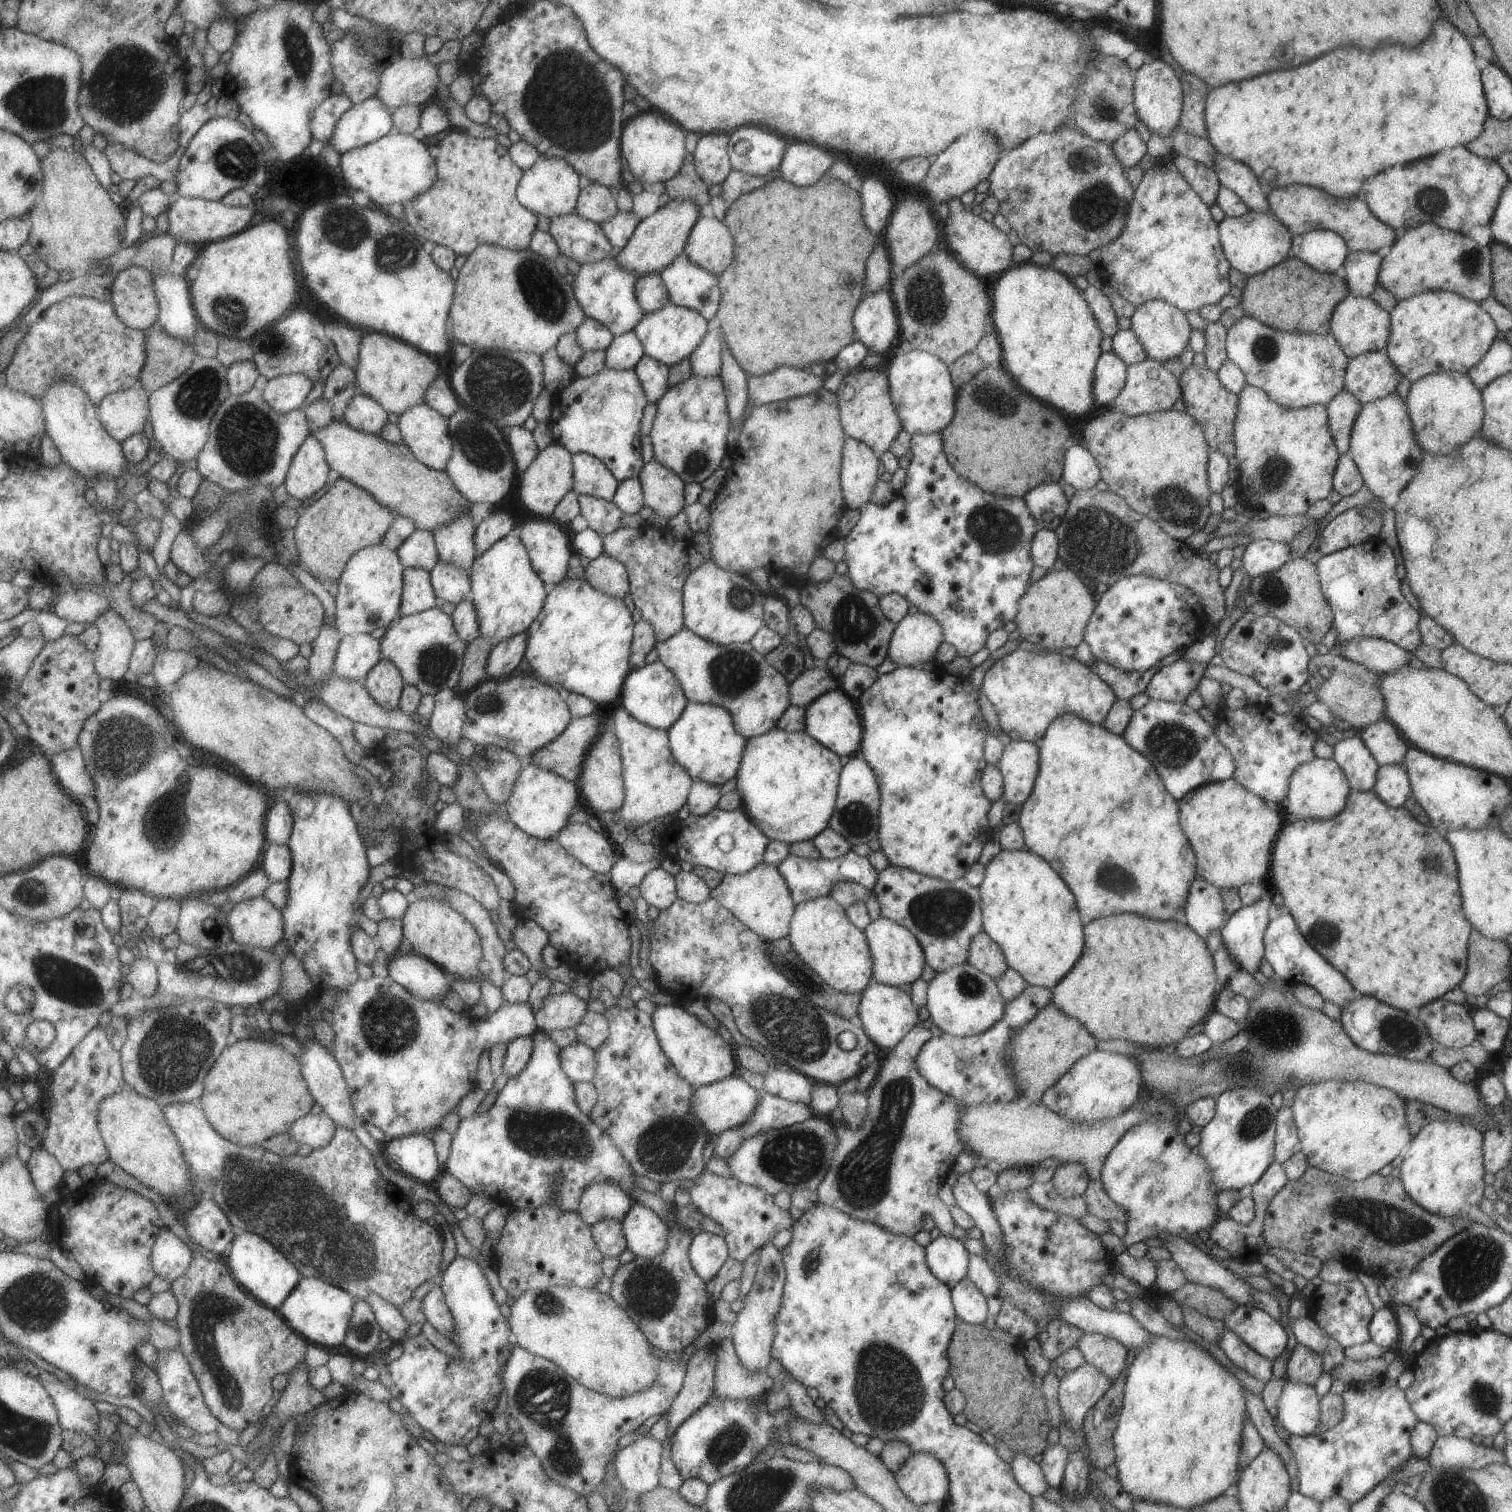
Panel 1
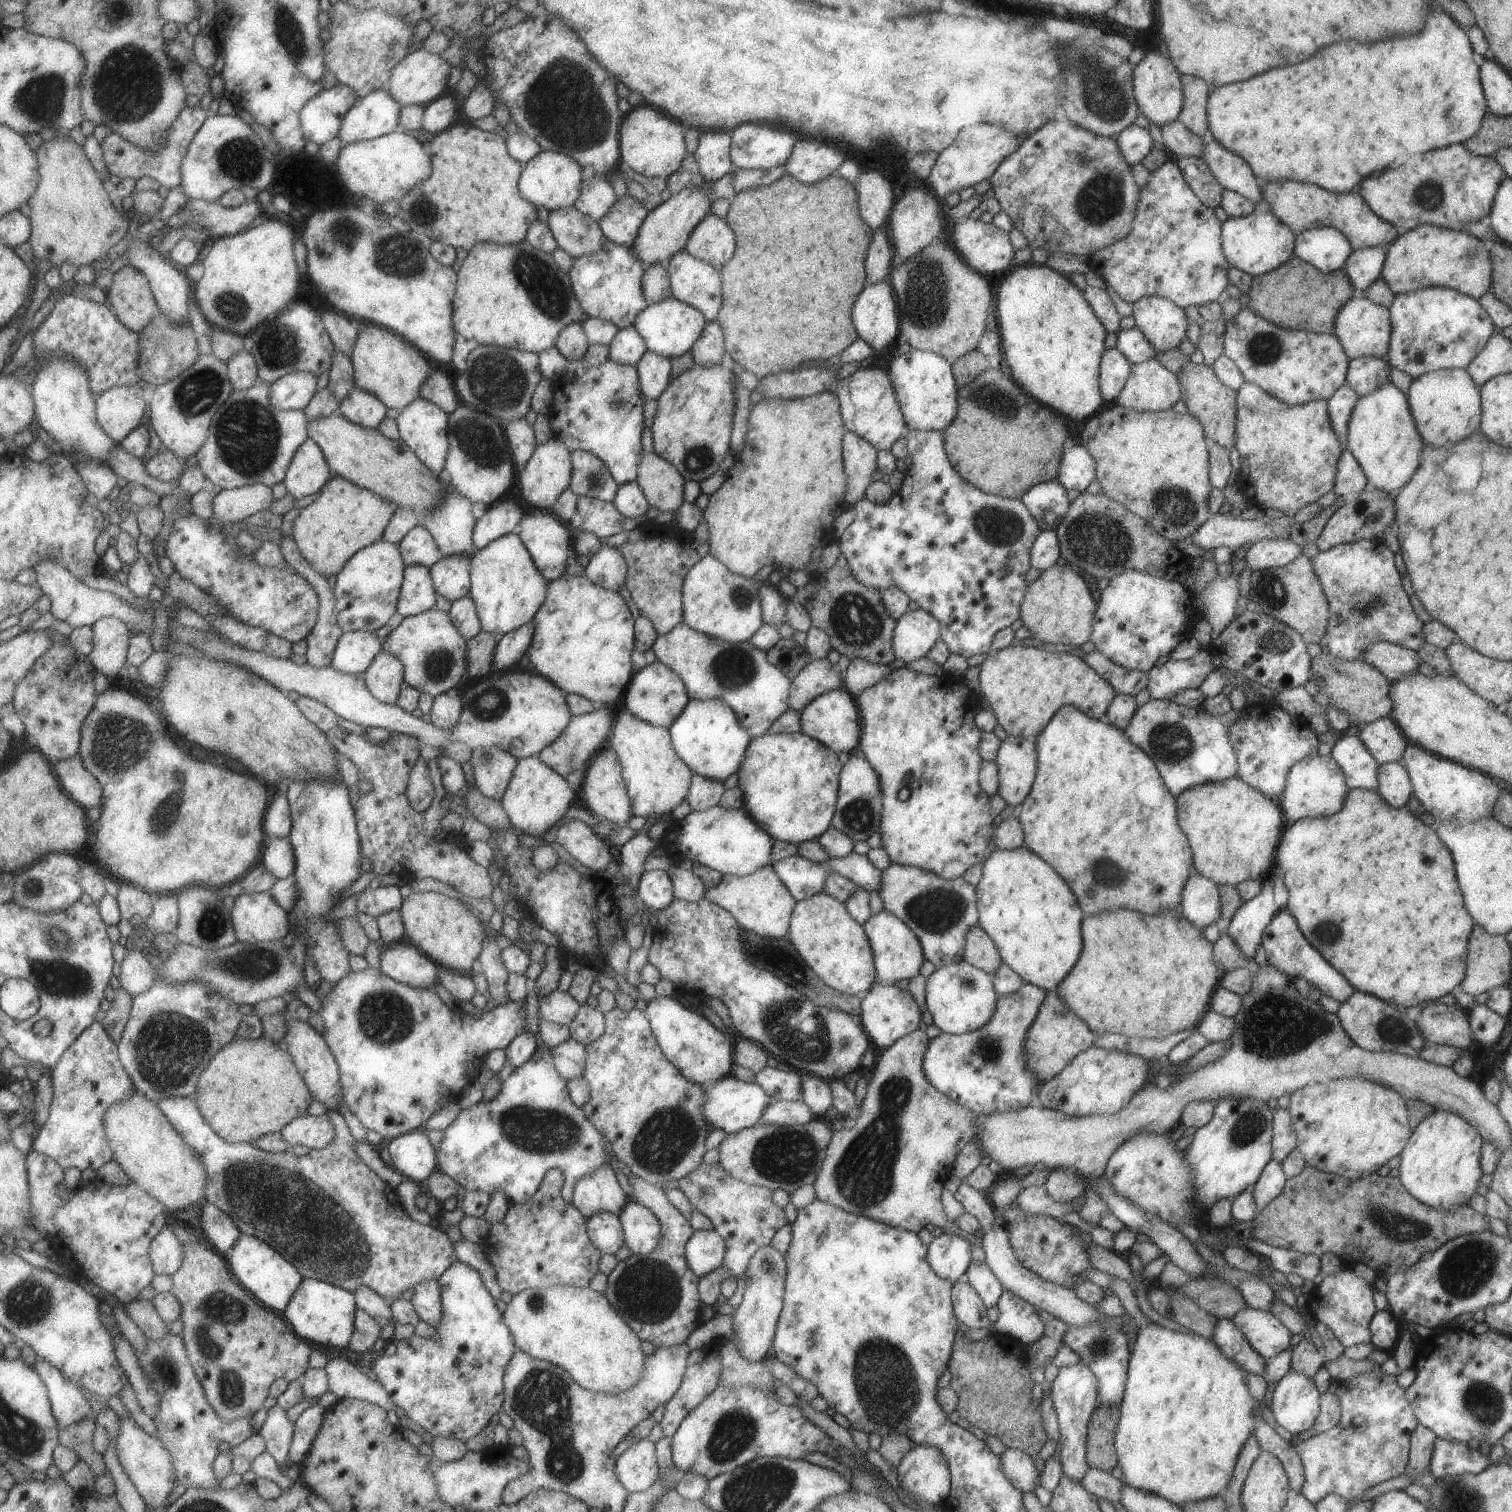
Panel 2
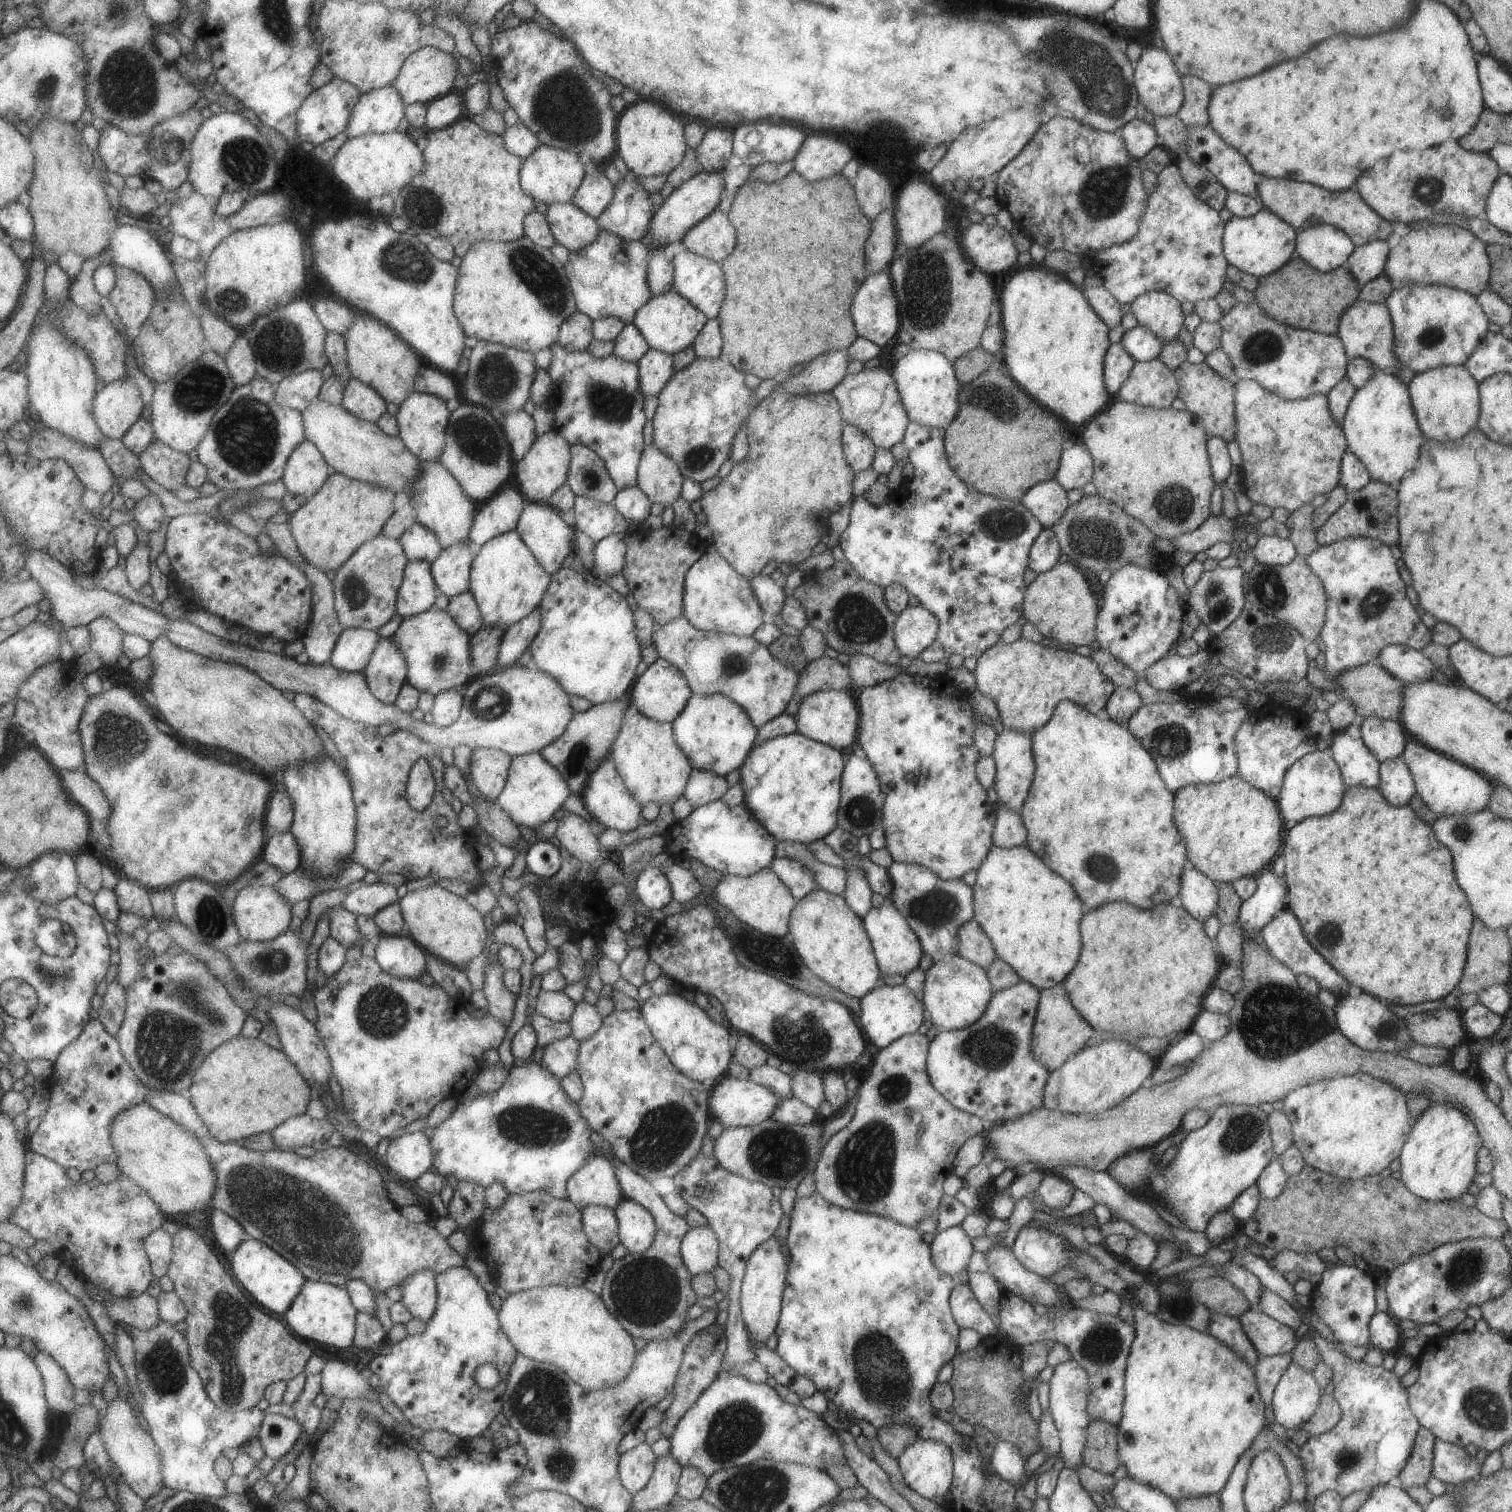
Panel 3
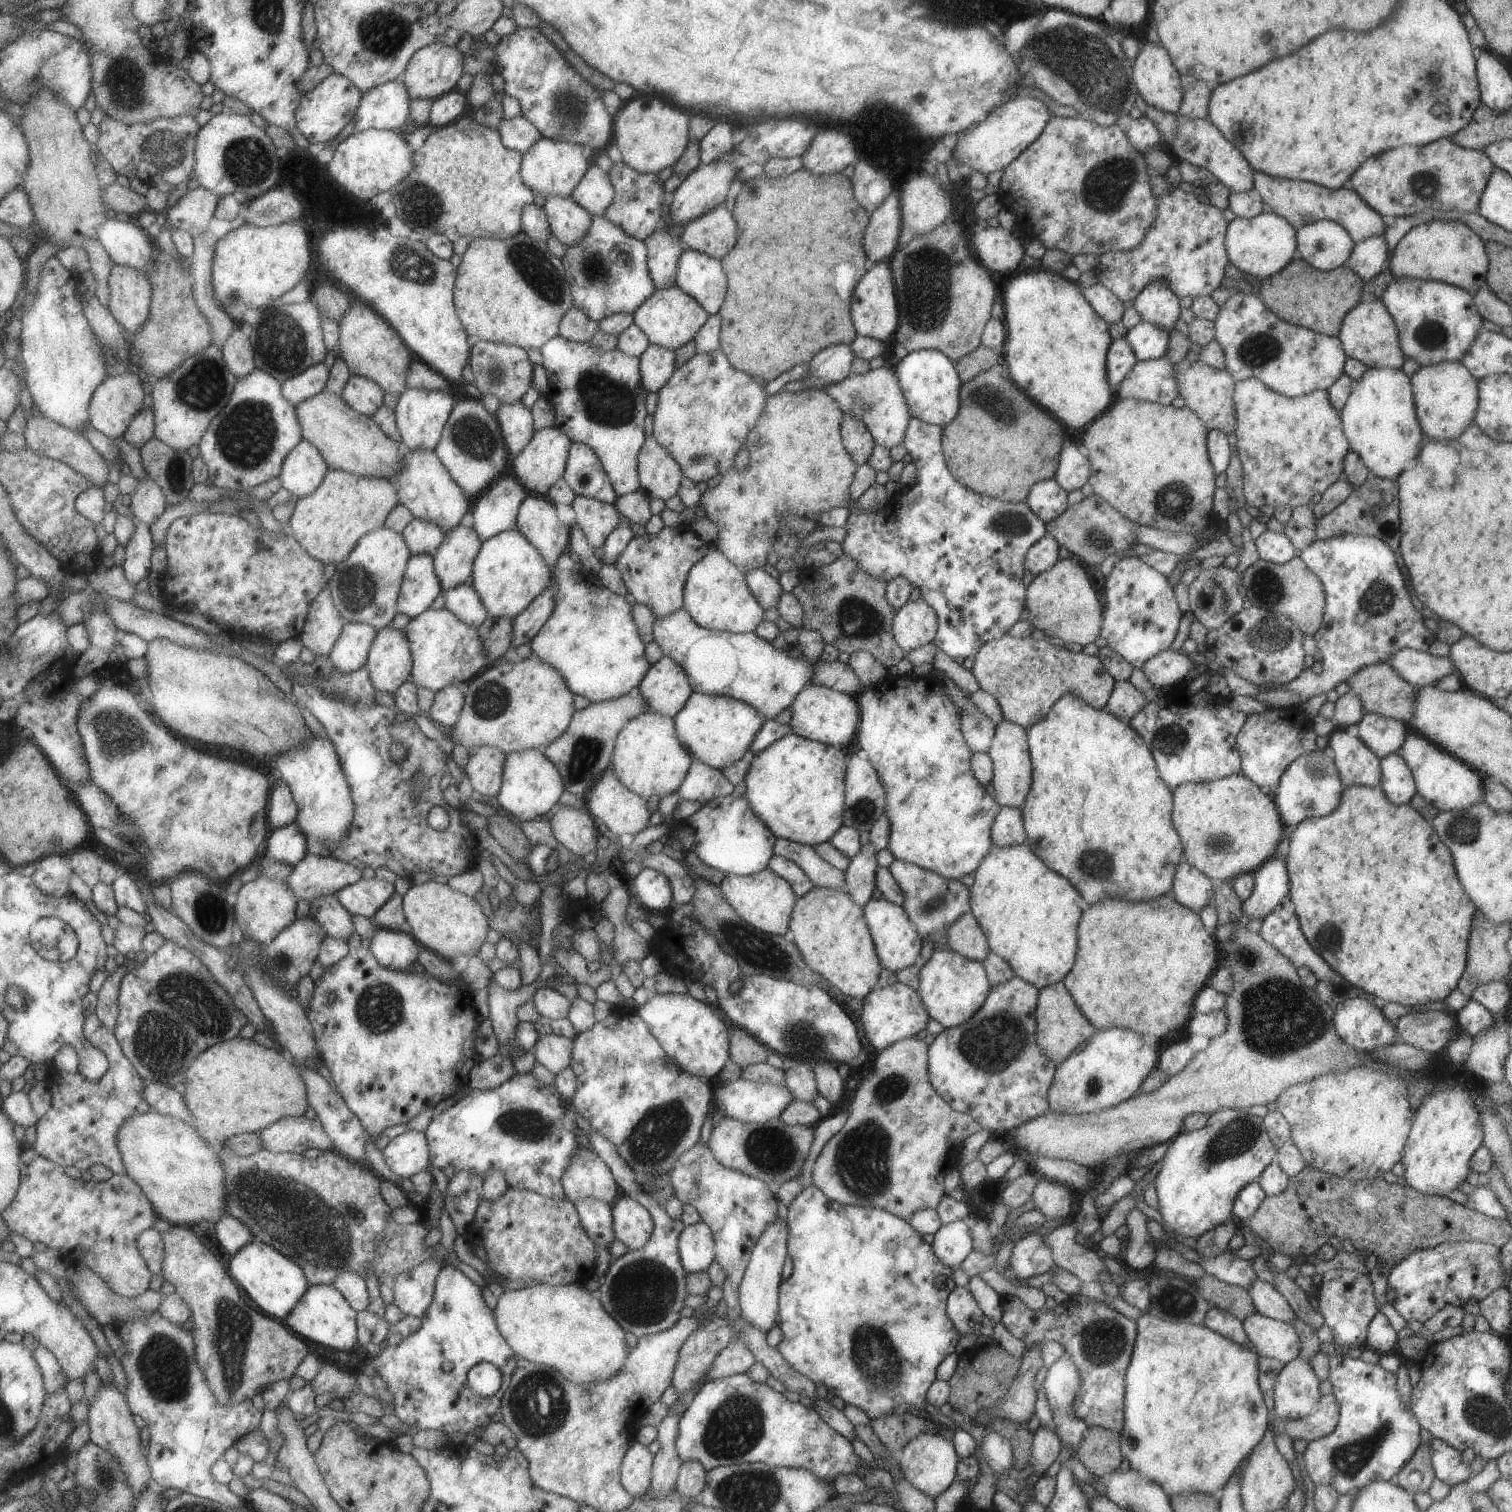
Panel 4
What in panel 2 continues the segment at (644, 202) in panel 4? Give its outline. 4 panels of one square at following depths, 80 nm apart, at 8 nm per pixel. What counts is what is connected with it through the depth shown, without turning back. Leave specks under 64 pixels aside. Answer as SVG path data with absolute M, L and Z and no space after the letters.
M627 194L615 200L609 212L601 216L598 224L606 240L630 248L647 214L648 211L643 208L643 204Z

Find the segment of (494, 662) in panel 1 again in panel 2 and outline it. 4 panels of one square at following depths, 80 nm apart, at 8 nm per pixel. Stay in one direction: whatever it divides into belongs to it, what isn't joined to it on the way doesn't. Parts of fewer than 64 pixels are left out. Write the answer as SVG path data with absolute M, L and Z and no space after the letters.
M530 621L501 636L497 644L497 650L495 650L493 671L505 672L505 670L511 670L513 666L517 666L519 658L528 651L534 635L533 622Z

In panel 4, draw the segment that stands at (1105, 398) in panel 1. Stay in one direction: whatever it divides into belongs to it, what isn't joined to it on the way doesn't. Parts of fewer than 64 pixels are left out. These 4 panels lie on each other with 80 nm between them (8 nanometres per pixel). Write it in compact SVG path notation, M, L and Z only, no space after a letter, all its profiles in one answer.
M1124 338L1113 339L1106 354L1107 382L1113 392L1118 389L1119 383L1137 362L1133 351Z

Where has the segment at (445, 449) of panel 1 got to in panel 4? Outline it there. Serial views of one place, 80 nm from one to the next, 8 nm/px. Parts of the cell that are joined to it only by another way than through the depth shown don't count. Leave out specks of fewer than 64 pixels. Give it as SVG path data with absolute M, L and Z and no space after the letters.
M409 388L400 396L395 408L403 442L414 451L435 451L456 404L457 401L453 400L449 391Z

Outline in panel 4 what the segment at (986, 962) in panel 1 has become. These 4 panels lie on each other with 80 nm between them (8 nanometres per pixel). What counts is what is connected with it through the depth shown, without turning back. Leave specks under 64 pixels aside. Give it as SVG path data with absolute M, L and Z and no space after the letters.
M965 913L946 928L948 948L972 961L985 960L990 948L973 915Z

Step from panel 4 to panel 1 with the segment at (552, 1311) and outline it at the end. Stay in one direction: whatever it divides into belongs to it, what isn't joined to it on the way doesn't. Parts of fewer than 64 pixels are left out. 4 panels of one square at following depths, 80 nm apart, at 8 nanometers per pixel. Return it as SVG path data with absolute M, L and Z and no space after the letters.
M545 1287L526 1291L515 1299L510 1309L511 1314L506 1320L514 1344L533 1356L553 1362L585 1388L609 1397L623 1398L649 1388L655 1382L658 1359L651 1354L649 1342L608 1294L584 1287Z

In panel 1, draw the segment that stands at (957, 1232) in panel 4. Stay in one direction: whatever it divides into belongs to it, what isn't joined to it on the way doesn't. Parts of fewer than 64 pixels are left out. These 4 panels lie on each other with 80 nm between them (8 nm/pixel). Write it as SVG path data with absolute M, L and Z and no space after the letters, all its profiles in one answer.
M940 1236L923 1249L929 1272L950 1290L966 1277L969 1255L963 1241L951 1236Z

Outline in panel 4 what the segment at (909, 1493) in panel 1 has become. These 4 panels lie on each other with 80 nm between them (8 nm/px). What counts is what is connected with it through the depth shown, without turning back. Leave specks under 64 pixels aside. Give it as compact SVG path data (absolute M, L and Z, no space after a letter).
M920 1433L909 1440L898 1453L897 1465L905 1480L923 1492L925 1496L935 1499L940 1496L955 1481L957 1462L960 1458L955 1453L951 1440L942 1438L937 1433Z

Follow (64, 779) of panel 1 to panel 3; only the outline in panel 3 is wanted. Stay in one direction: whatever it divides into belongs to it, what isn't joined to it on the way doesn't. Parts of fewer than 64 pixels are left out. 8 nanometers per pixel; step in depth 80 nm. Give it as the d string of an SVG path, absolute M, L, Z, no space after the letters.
M85 769L62 772L61 776L65 776L65 788L69 788L73 800L89 812L90 819L95 818L106 823L111 818L113 808L107 794Z

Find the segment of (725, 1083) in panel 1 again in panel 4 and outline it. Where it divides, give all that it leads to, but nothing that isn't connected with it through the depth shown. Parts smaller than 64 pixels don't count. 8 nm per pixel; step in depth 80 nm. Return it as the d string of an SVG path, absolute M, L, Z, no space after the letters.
M733 1080L727 1084L713 1085L712 1110L721 1108L724 1116L745 1123L762 1124L773 1118L780 1118L785 1106L793 1100L793 1094L787 1090L785 1084L771 1084L771 1082L753 1083L747 1080Z

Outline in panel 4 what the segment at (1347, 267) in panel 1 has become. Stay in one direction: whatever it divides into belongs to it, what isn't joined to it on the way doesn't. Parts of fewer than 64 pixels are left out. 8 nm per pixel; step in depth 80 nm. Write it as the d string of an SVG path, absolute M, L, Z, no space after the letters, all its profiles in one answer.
M1369 237L1354 243L1345 266L1349 267L1363 282L1367 282L1386 268L1387 260L1388 244L1385 239Z

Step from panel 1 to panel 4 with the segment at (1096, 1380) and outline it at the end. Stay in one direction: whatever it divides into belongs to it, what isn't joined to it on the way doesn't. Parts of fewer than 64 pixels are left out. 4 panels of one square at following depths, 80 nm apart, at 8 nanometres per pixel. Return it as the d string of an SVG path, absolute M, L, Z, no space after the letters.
M1067 1354L1059 1356L1047 1367L1045 1380L1041 1383L1060 1444L1063 1448L1071 1448L1072 1455L1079 1448L1082 1436L1088 1428L1083 1420L1075 1418L1073 1412L1073 1400L1078 1387L1077 1368Z

